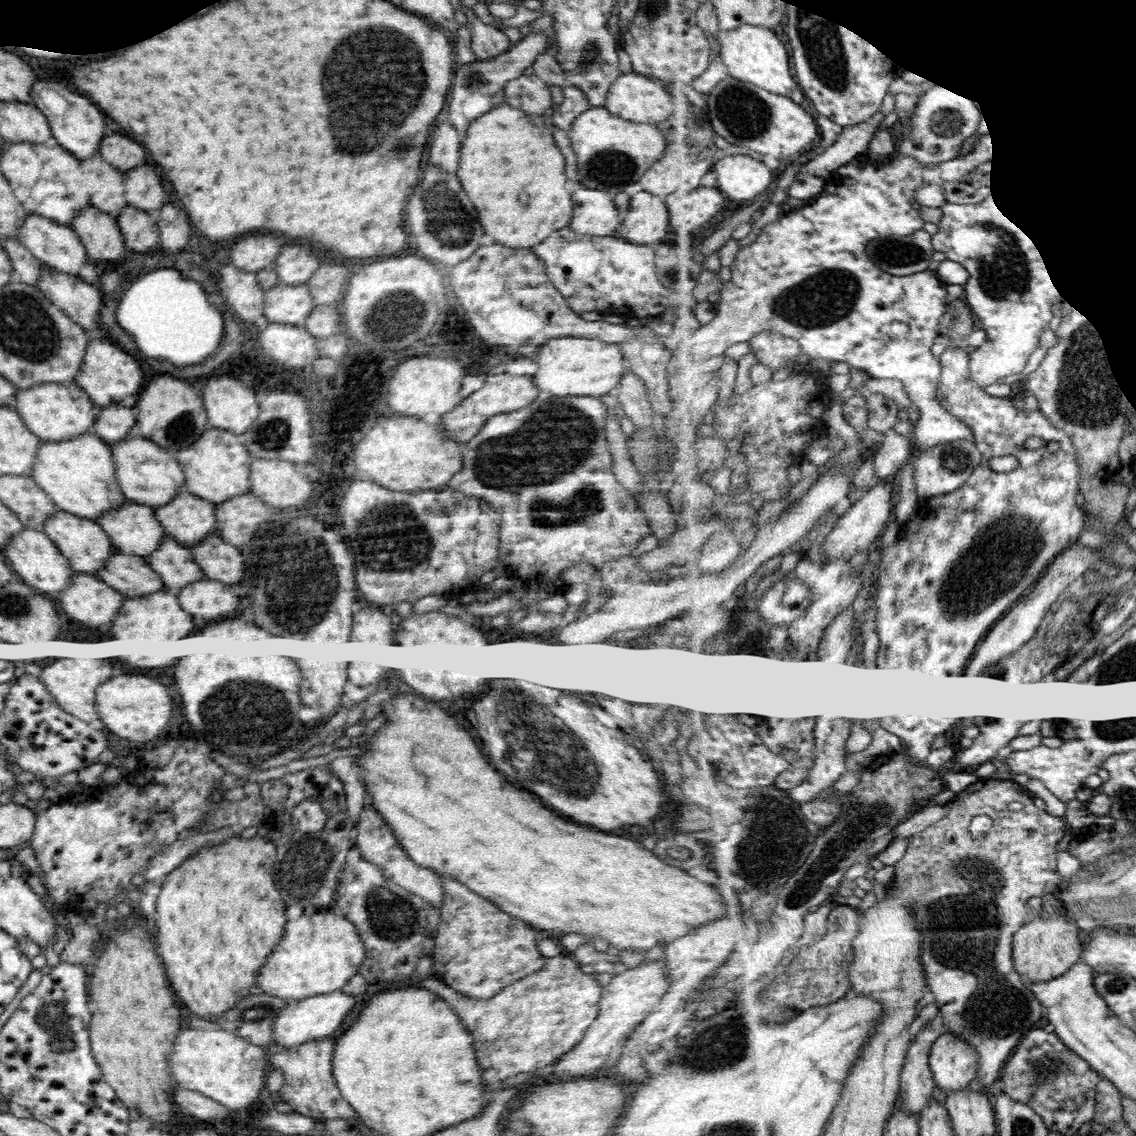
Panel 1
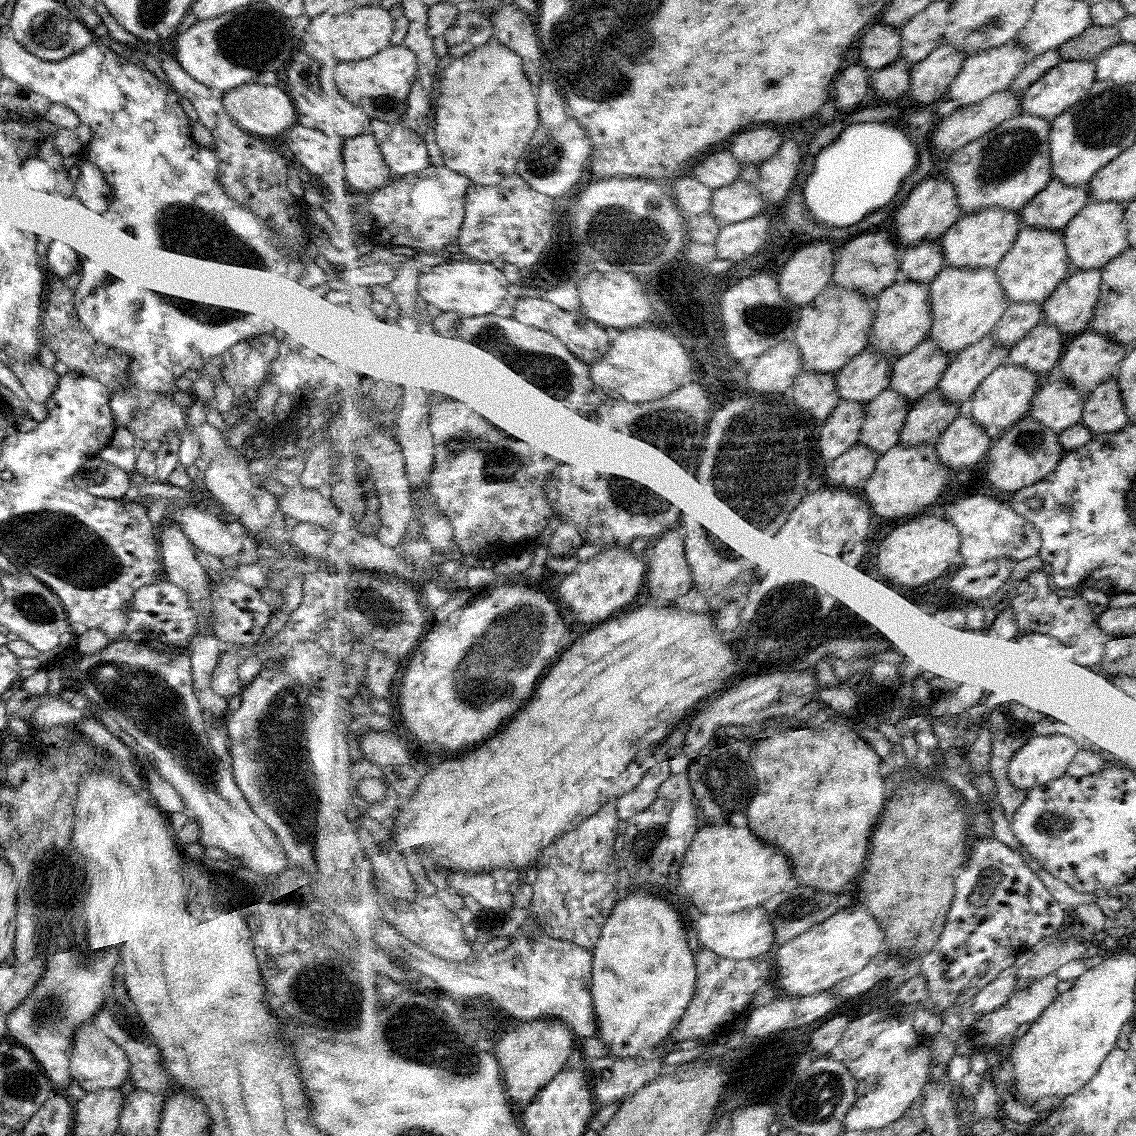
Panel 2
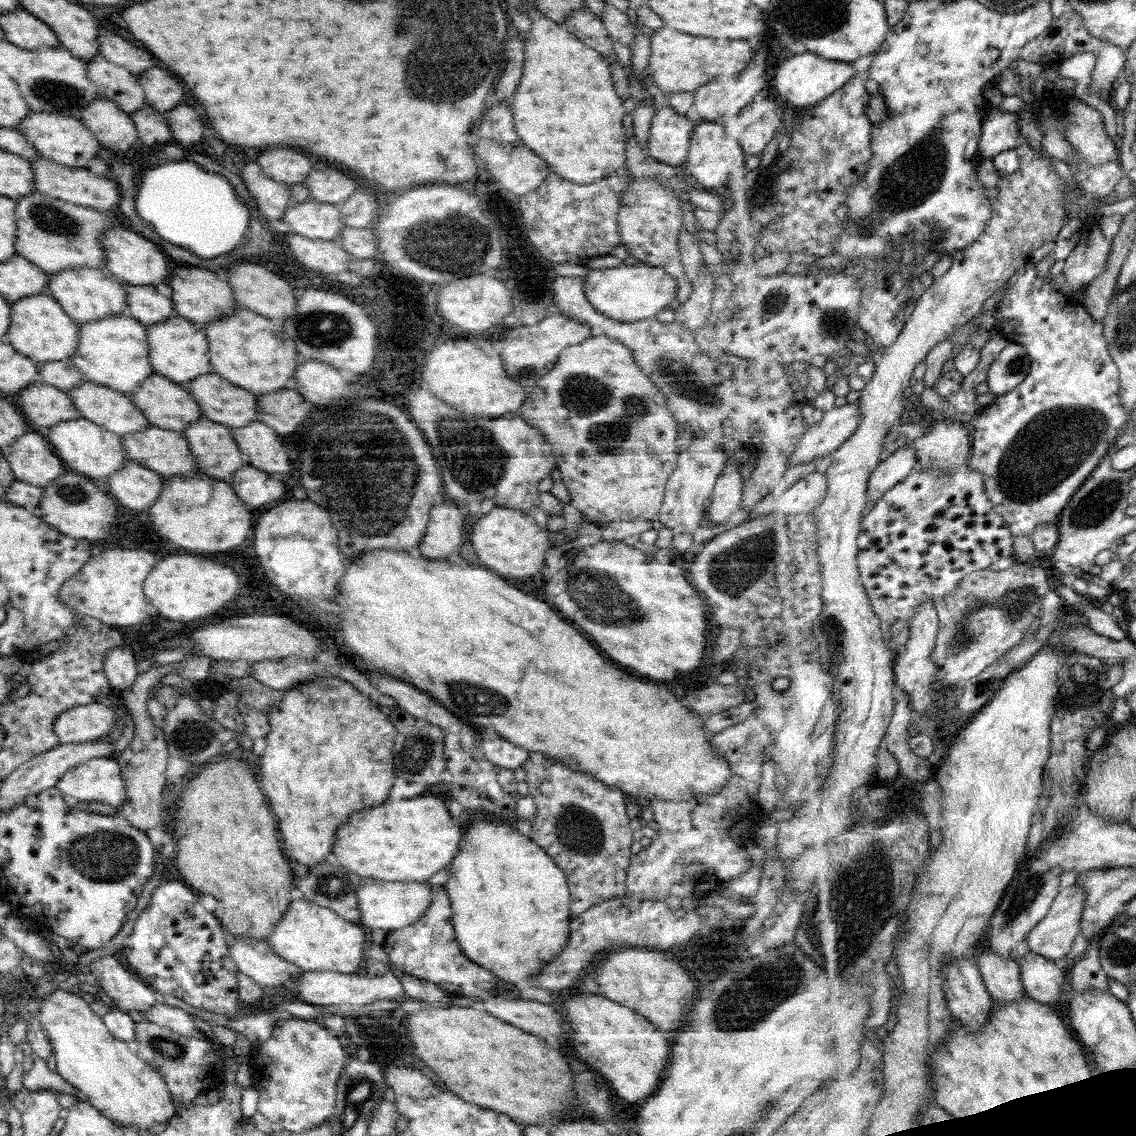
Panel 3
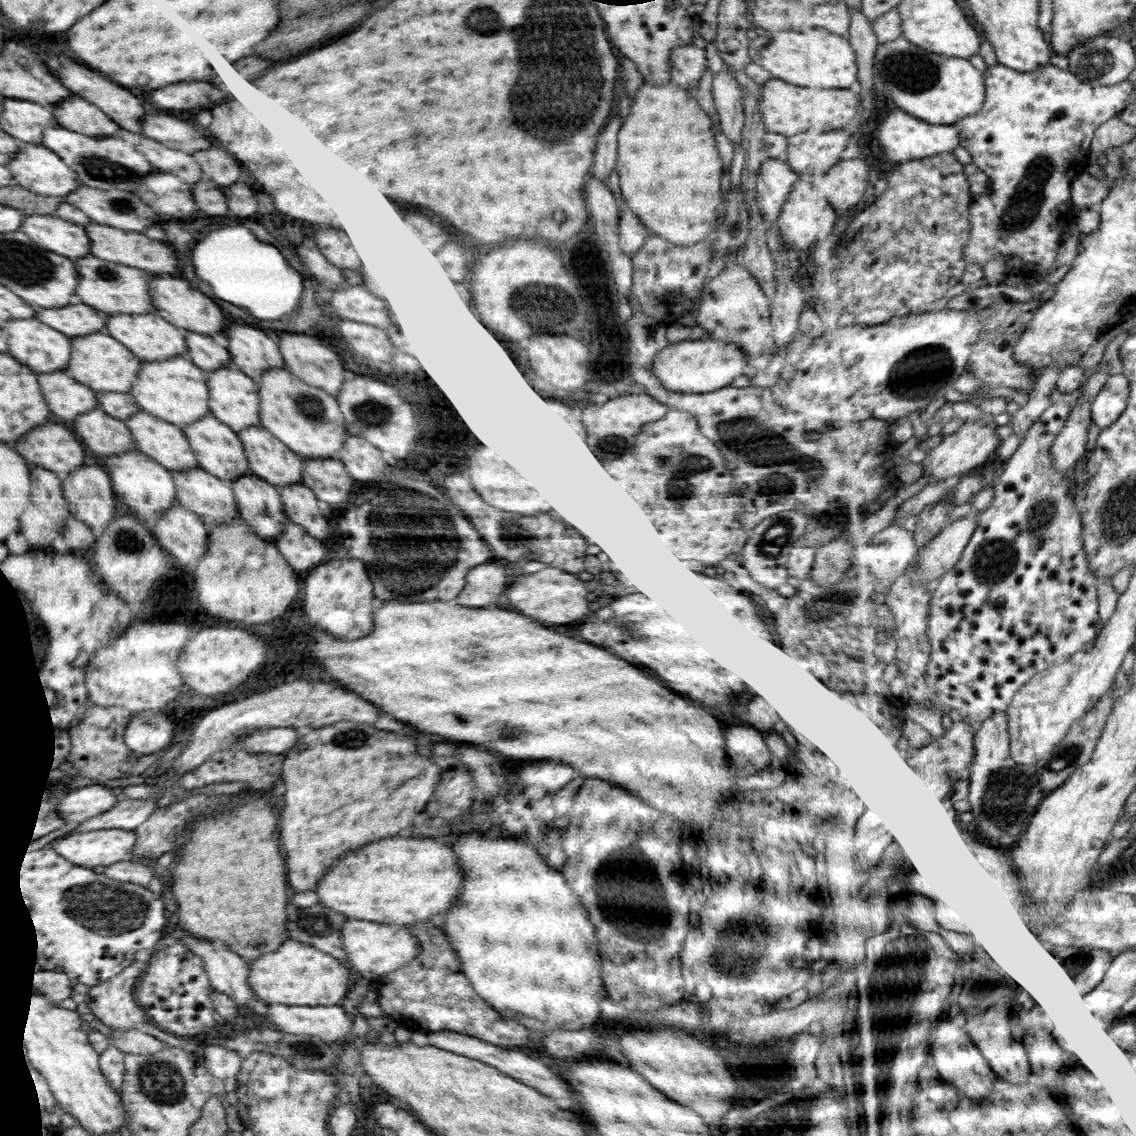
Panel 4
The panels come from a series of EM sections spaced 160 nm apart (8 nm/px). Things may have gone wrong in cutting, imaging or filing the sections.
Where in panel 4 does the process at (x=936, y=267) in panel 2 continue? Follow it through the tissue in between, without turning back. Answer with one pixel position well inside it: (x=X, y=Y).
(x=201, y=351)

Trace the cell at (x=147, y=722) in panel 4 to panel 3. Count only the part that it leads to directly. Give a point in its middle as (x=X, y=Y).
(x=118, y=666)

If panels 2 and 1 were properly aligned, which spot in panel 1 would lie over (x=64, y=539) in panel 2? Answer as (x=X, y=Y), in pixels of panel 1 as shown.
(x=987, y=550)

